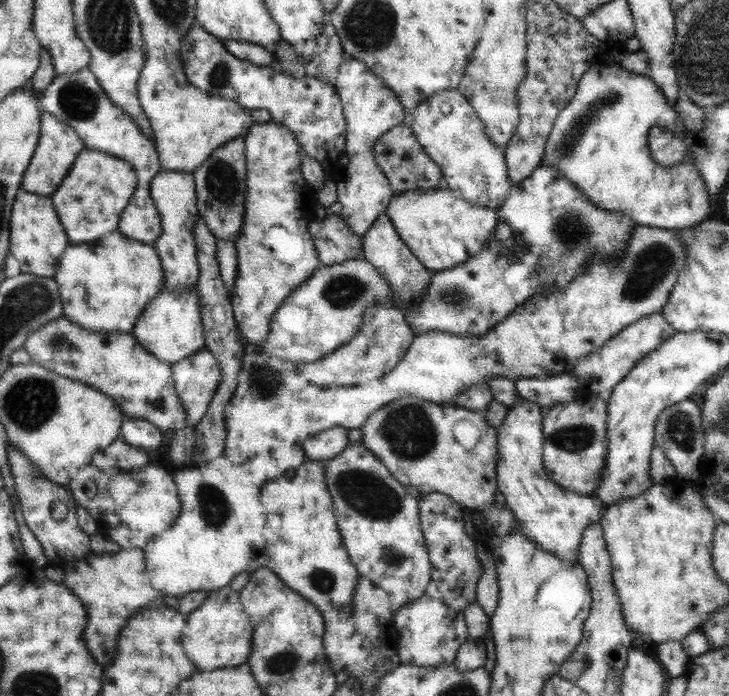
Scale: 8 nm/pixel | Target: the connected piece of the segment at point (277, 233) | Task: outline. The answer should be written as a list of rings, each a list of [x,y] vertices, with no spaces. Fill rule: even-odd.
[[[270,120],[253,123],[245,134],[245,159],[247,168],[245,215],[240,235],[235,242],[238,258],[236,283],[229,294],[237,326],[251,346],[262,346],[268,338],[272,315],[292,291],[321,265],[308,233],[308,223],[314,220],[316,209],[315,193],[305,183],[301,173],[301,146],[294,133],[280,123]]]

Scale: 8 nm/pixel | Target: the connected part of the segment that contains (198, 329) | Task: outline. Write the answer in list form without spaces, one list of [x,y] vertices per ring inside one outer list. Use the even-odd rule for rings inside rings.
[[[197,290],[161,291],[142,311],[132,334],[136,340],[163,362],[180,362],[205,347],[204,327],[201,321],[200,296]]]

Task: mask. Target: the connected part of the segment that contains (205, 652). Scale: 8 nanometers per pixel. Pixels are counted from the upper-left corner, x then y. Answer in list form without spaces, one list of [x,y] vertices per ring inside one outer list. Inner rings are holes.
[[[228,586],[216,588],[216,590],[203,590],[209,591],[210,595],[200,605],[198,610],[192,610],[188,614],[186,626],[184,626],[184,636],[182,636],[182,644],[184,650],[190,658],[190,662],[200,668],[200,670],[224,670],[224,668],[234,668],[240,666],[248,660],[250,656],[250,648],[252,648],[252,625],[248,624],[248,616],[242,610],[242,603],[239,601],[239,592],[230,590]]]

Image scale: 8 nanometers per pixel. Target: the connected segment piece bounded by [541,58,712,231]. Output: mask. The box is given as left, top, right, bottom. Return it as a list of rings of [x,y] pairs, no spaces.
[[[600,58],[582,75],[575,95],[558,113],[541,164],[562,173],[594,206],[621,212],[638,225],[672,231],[694,228],[712,215],[707,186],[697,172],[693,158],[674,166],[660,166],[651,157],[647,136],[652,126],[664,127],[677,137],[683,137],[686,131],[678,113],[650,77],[632,73],[615,62],[603,62]]]

